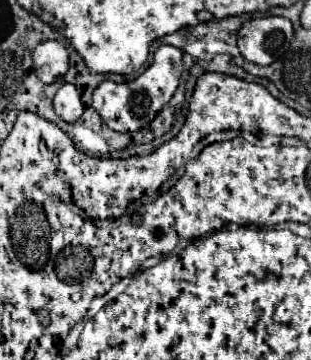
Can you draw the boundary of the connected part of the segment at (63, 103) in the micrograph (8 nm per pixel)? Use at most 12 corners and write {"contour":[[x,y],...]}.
{"contour":[[65,83],[55,95],[55,113],[75,123],[83,101],[75,85]]}

